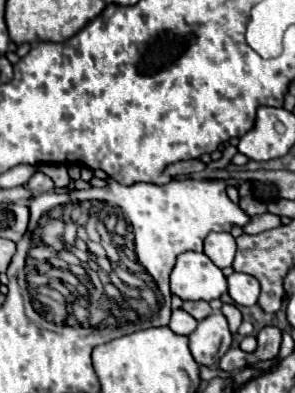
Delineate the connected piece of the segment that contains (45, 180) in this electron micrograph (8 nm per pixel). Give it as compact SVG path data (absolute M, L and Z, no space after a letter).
M37 171L37 173L29 179L27 187L29 187L31 191L35 191L35 193L47 193L47 191L53 191L53 189L55 189L55 183L53 183L45 173L39 173L39 171Z

